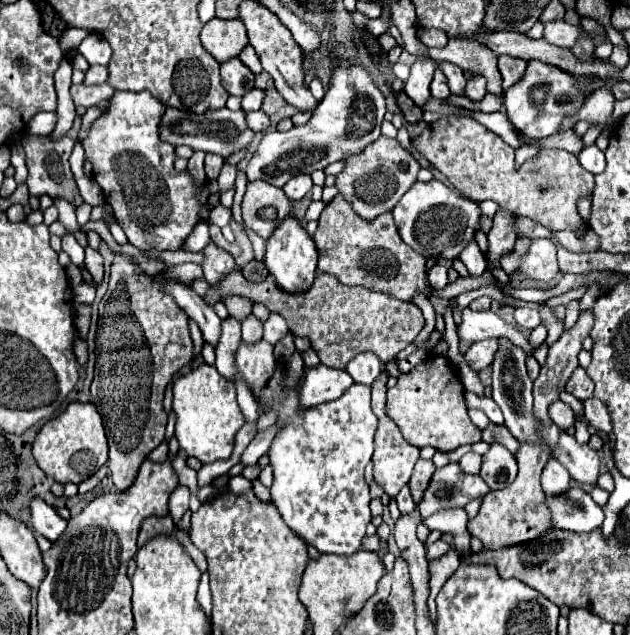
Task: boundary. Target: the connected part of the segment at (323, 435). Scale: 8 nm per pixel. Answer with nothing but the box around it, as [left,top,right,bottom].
[235,340,377,556]

